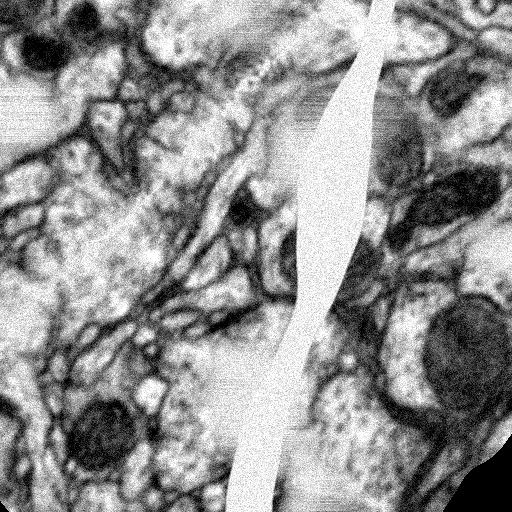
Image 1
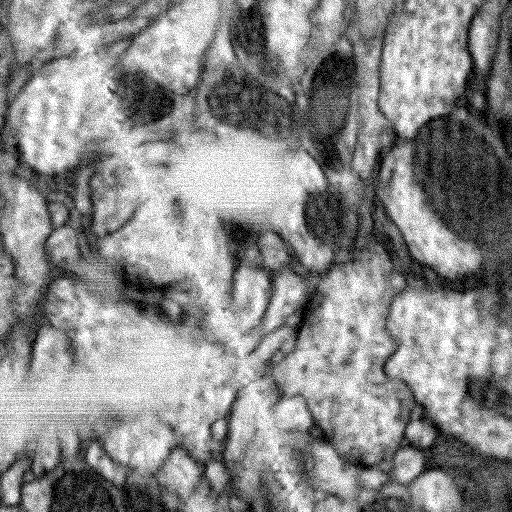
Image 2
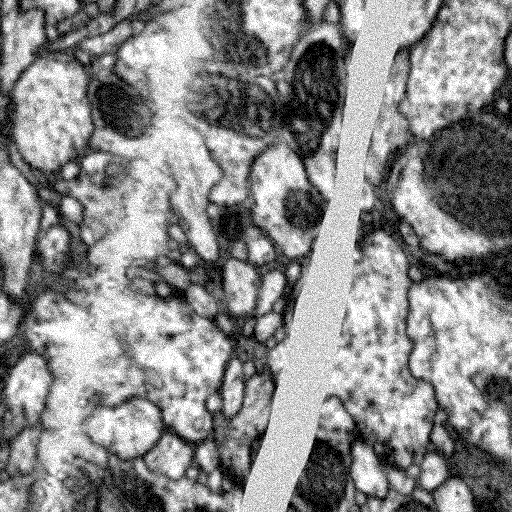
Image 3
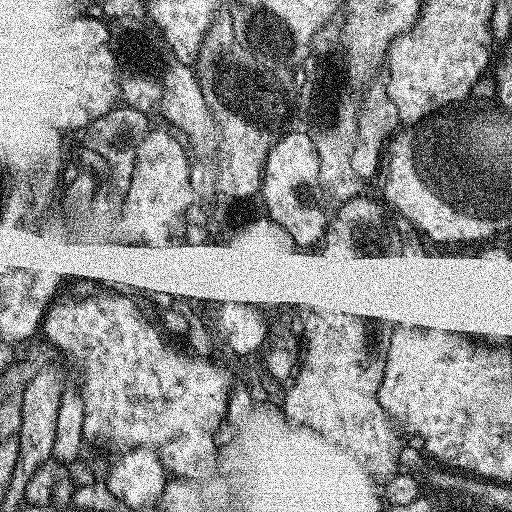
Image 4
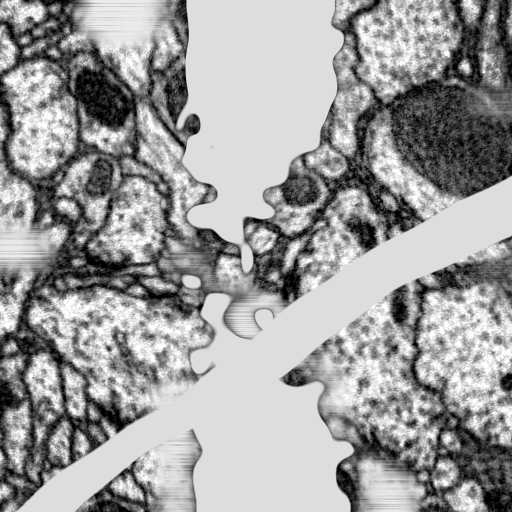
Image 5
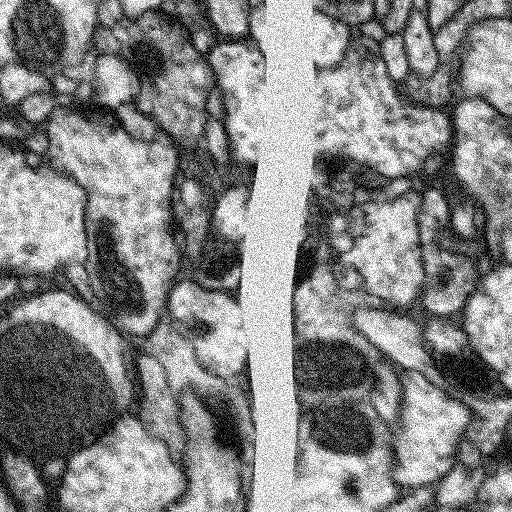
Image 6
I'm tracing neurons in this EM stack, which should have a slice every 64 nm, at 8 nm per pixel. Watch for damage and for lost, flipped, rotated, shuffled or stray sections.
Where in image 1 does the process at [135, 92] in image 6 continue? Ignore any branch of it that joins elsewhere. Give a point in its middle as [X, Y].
[137, 476]

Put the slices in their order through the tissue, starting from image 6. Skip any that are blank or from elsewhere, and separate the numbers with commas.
6, 4, 5, 3, 2, 1

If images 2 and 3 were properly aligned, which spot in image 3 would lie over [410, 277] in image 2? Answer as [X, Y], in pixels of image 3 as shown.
[421, 265]

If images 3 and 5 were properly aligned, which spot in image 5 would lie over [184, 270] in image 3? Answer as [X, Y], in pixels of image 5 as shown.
[174, 269]

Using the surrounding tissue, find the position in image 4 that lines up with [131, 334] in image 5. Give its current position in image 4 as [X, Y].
[140, 362]

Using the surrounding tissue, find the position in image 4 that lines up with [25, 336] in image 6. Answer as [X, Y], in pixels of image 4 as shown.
[483, 208]

